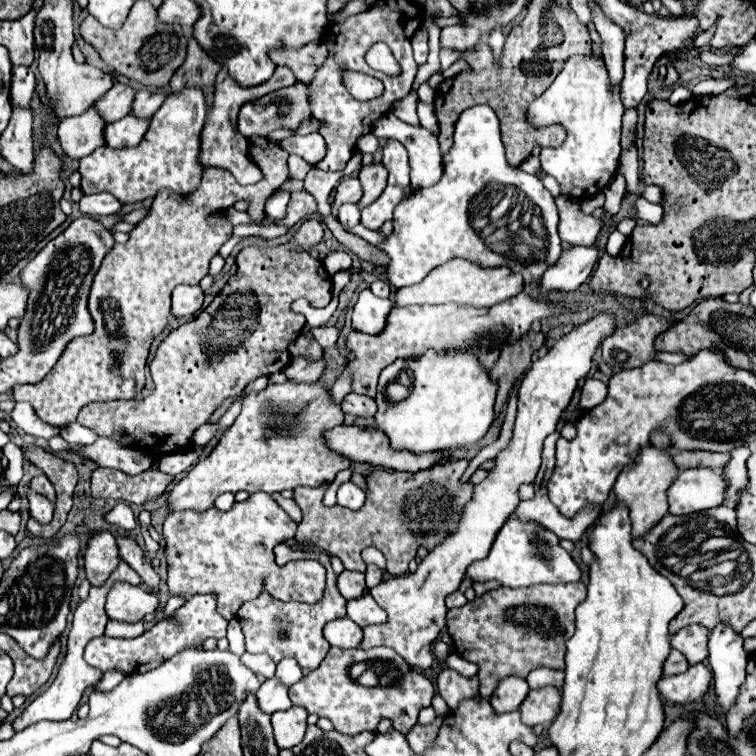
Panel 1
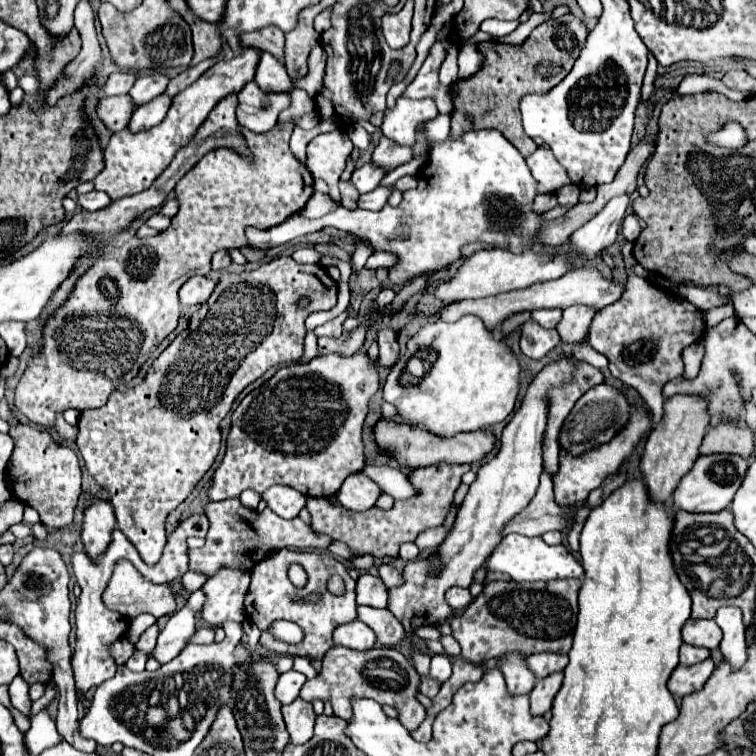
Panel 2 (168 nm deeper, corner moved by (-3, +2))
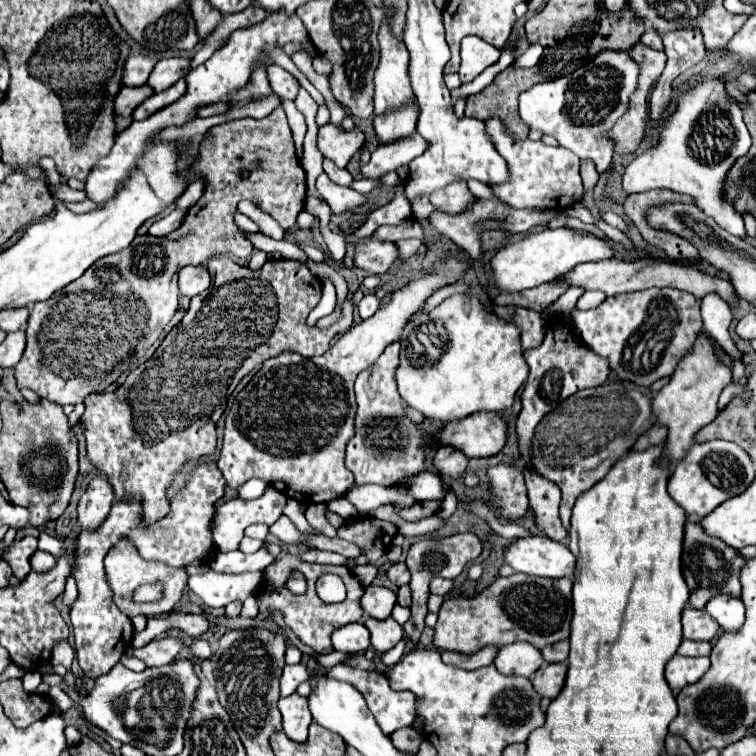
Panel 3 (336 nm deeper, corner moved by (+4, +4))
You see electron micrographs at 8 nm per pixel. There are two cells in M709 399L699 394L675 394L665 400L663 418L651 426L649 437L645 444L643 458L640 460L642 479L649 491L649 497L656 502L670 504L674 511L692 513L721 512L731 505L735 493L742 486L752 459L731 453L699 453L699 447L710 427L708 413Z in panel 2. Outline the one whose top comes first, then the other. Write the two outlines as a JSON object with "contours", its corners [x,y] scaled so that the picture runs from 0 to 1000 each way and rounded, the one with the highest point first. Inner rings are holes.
{"contours":[[[[893,521],[880,529],[877,553],[861,563],[847,608],[847,624],[861,661],[888,667],[894,643],[925,606],[925,591],[939,565],[937,538],[938,528],[925,521]]],[[[967,599],[929,601],[917,614],[914,622],[905,627],[898,642],[894,643],[889,660],[888,672],[892,676],[915,679],[954,677],[967,668],[972,652],[981,643],[995,607]]]]}

